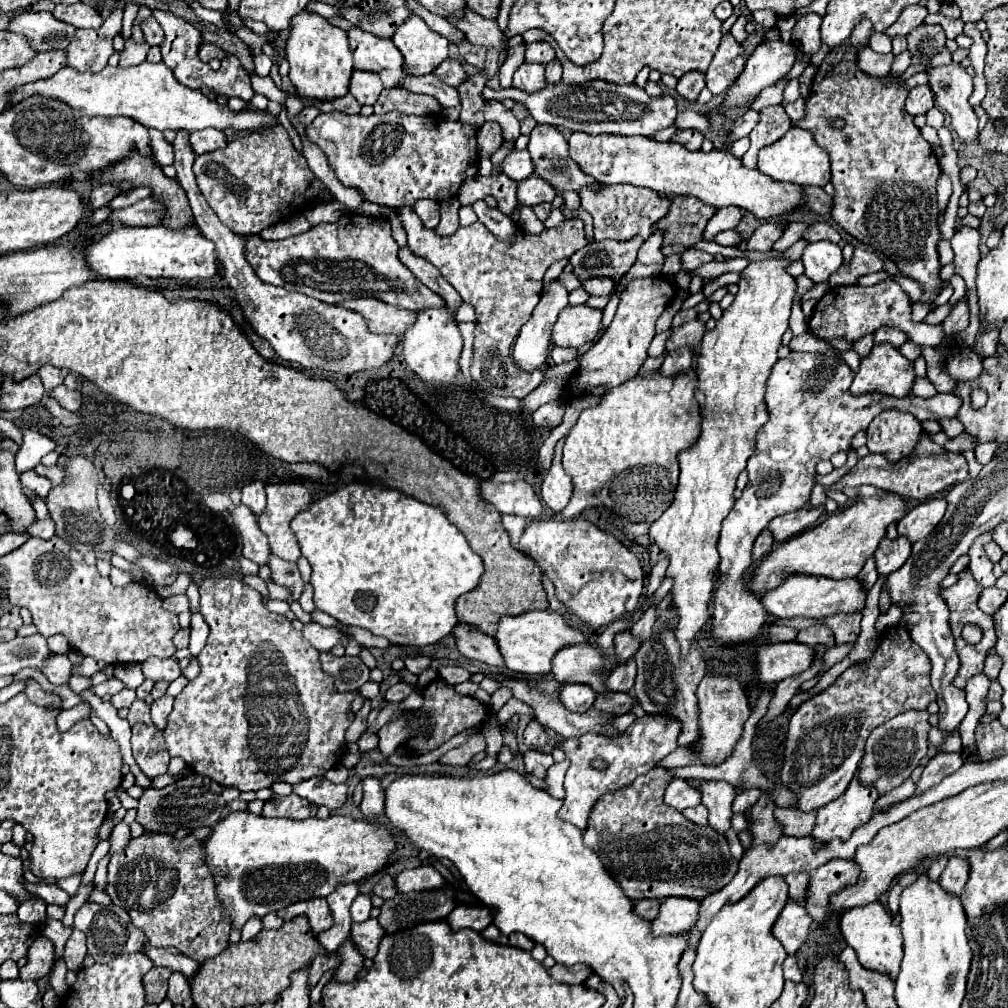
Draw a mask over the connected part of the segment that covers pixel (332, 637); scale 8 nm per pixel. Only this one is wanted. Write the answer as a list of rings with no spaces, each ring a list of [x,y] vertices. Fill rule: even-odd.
[[[310,621],[302,627],[302,637],[318,651],[330,651],[336,643],[342,641],[342,637],[344,637],[344,641],[352,639],[350,635],[340,633],[336,627],[322,627],[314,621]]]

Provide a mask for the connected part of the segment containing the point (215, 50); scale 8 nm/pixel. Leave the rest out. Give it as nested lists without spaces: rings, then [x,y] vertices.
[[[204,41],[204,43],[200,45],[200,51],[198,51],[198,55],[200,55],[200,59],[202,59],[204,63],[208,63],[208,61],[210,61],[210,59],[214,59],[214,57],[218,57],[218,59],[226,57],[226,51],[222,51],[220,47],[214,47],[212,43]]]

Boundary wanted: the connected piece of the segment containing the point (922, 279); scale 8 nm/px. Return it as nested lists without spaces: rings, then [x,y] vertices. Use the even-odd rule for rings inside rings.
[[[860,21],[860,25],[852,31],[848,45],[842,45],[840,49],[832,49],[828,53],[828,57],[824,59],[814,77],[812,93],[806,101],[806,115],[798,123],[798,127],[808,129],[814,135],[816,143],[830,155],[832,185],[836,189],[832,219],[858,241],[876,249],[880,255],[892,259],[904,277],[910,277],[922,287],[922,299],[918,303],[934,311],[936,309],[934,301],[944,285],[940,279],[940,259],[936,249],[940,241],[936,181],[942,169],[938,165],[938,157],[934,155],[932,147],[922,137],[920,129],[914,125],[914,117],[904,113],[904,101],[908,89],[902,83],[890,83],[890,85],[876,83],[870,79],[868,73],[864,73],[856,65],[856,49],[868,43],[870,31],[872,23]],[[836,119],[844,119],[846,125],[842,129],[832,127]]]

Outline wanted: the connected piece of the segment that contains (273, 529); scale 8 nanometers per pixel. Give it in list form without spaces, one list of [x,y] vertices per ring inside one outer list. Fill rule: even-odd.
[[[270,483],[266,485],[268,505],[258,515],[258,525],[266,533],[270,551],[286,561],[300,557],[298,541],[290,529],[290,521],[300,509],[310,505],[310,493],[302,483]]]

